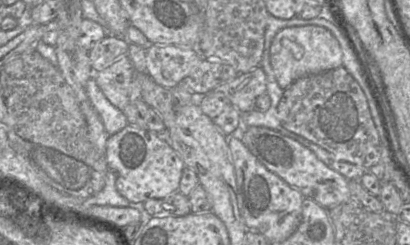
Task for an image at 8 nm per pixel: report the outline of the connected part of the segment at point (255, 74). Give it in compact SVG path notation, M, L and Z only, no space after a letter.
M259 66L250 72L239 74L210 93L221 93L241 113L248 113L256 110L256 100L266 93L266 83L266 74Z

